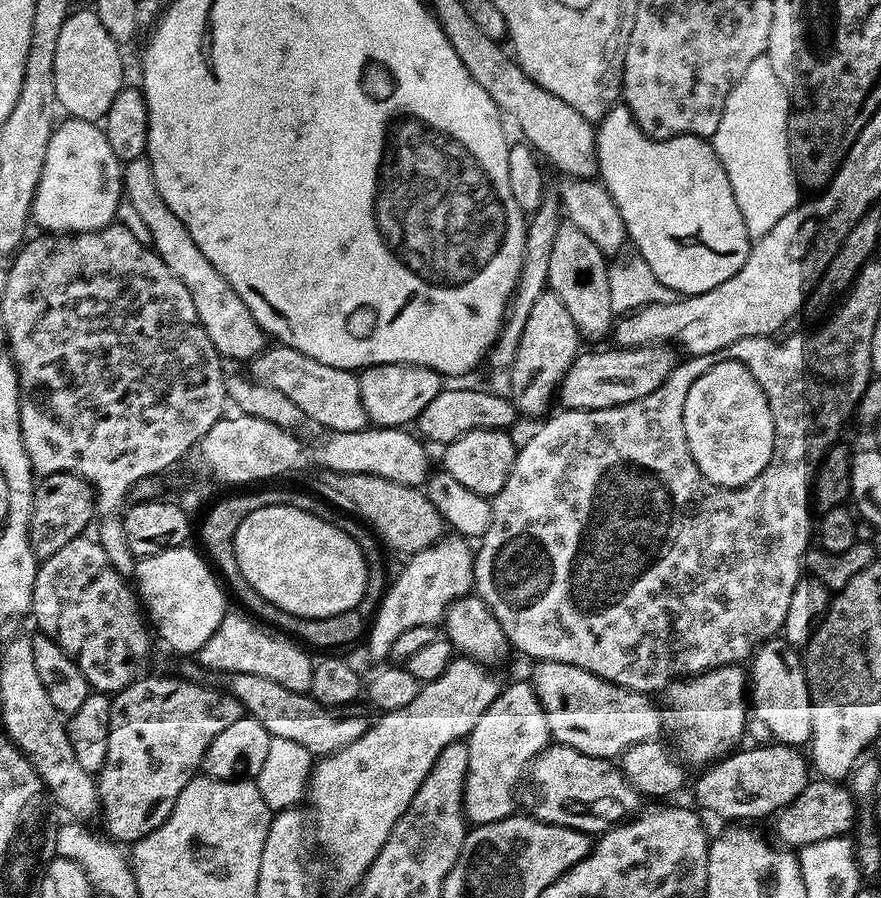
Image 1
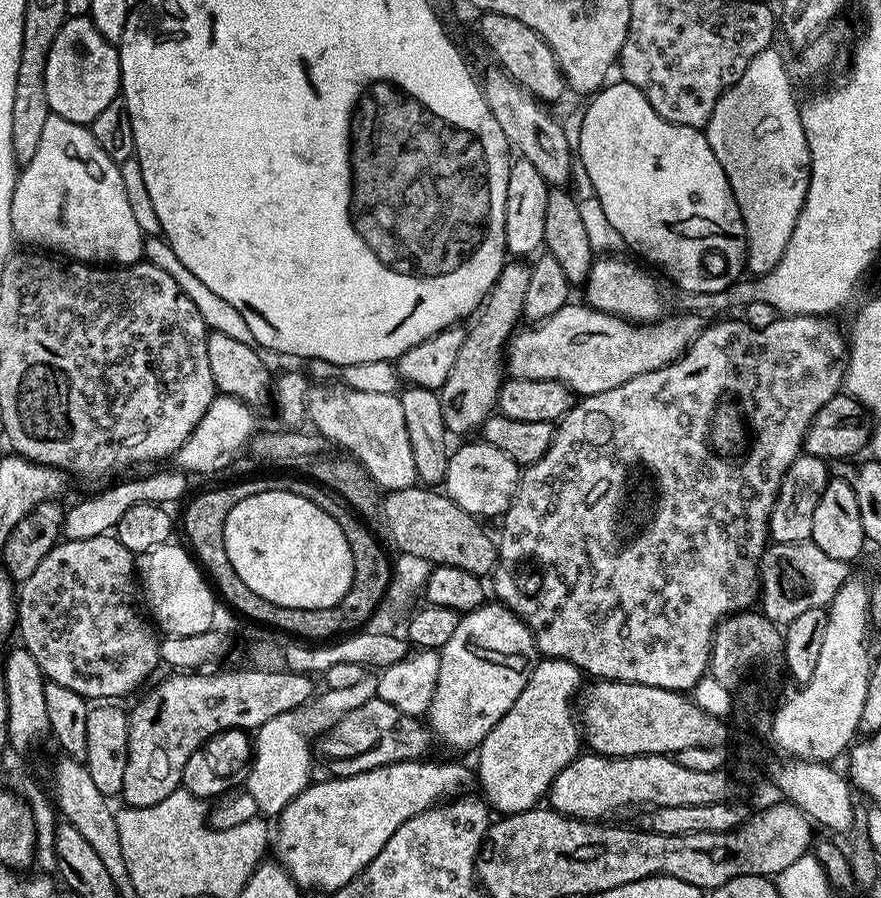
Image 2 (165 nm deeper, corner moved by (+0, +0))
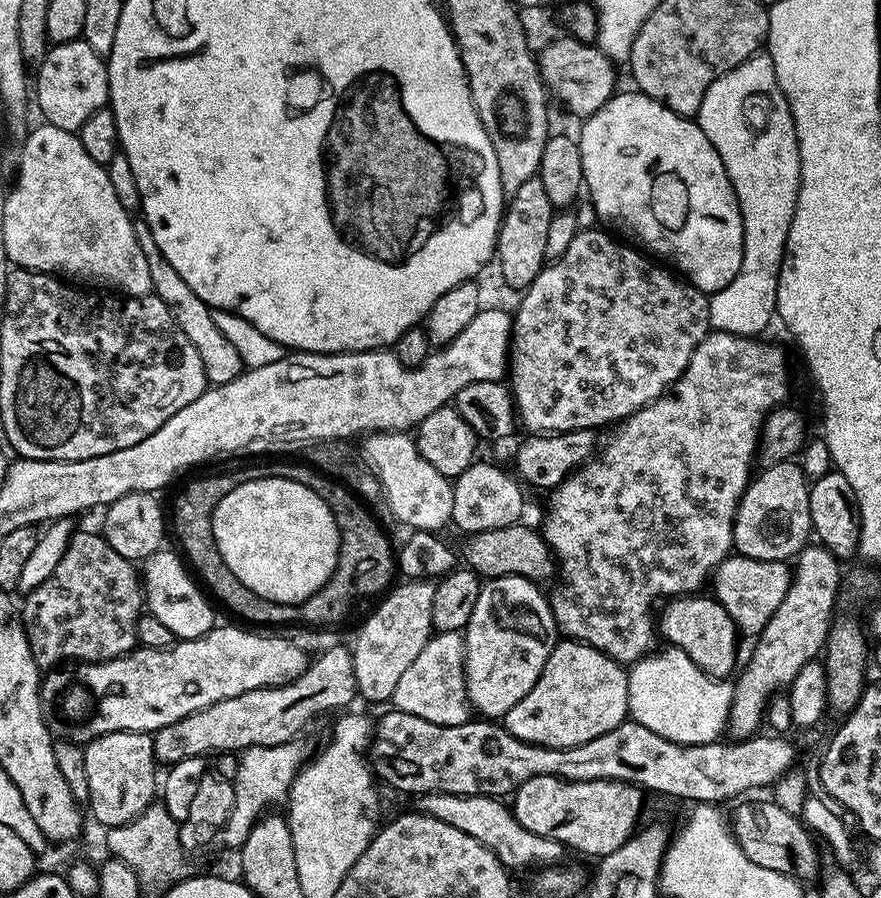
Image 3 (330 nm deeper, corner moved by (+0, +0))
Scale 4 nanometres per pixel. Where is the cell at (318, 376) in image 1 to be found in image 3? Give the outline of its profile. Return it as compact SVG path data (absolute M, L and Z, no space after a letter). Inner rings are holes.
M373 432L363 437L362 443L364 443L363 463L375 471L380 491L394 518L406 522L406 526L417 532L439 533L440 528L449 527L454 510L453 481L447 476L438 474L438 470L434 470L434 466L430 466L430 462L422 458L415 439L408 432Z

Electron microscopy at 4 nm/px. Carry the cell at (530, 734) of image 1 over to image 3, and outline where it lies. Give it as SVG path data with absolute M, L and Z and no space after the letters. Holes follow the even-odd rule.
M561 639L554 646L550 658L546 658L546 666L534 682L534 690L518 702L518 706L510 709L502 718L504 729L514 738L527 744L537 744L547 748L573 748L582 746L629 719L628 714L628 673L625 665L614 658L602 654L594 646L583 644L581 640Z

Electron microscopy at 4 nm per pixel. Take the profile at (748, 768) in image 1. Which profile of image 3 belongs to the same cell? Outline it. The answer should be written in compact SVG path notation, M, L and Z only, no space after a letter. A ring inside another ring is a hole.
M539 776L522 782L510 800L516 820L530 834L542 834L542 838L554 838L565 849L581 852L584 856L599 858L614 854L637 831L640 811L644 808L645 793L637 785L624 784L621 780L563 780L557 776Z

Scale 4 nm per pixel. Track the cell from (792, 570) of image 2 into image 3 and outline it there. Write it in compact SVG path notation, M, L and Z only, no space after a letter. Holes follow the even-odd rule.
M729 554L710 577L711 595L721 604L740 634L755 638L770 622L774 610L782 606L786 590L790 590L793 569L785 561L759 561L737 554Z

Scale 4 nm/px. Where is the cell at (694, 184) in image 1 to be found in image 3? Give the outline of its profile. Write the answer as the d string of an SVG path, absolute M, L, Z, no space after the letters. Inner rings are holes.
M639 90L631 91L617 91L608 99L606 106L602 106L602 110L598 110L593 116L587 117L581 123L584 125L580 128L578 139L582 150L582 170L584 171L586 196L592 199L592 208L602 219L609 220L618 231L628 232L629 238L627 237L627 239L639 245L645 253L651 254L653 257L661 256L661 258L656 257L661 261L673 260L677 268L675 271L695 288L706 294L722 290L726 286L730 286L730 282L734 282L734 278L742 266L742 250L744 249L742 214L738 206L738 198L734 194L734 186L726 174L726 166L722 166L722 158L718 158L718 150L714 150L714 146L710 146L710 138L706 138L706 134L702 134L700 125L696 123L695 119L674 114L674 110L654 102L654 98L645 96Z

